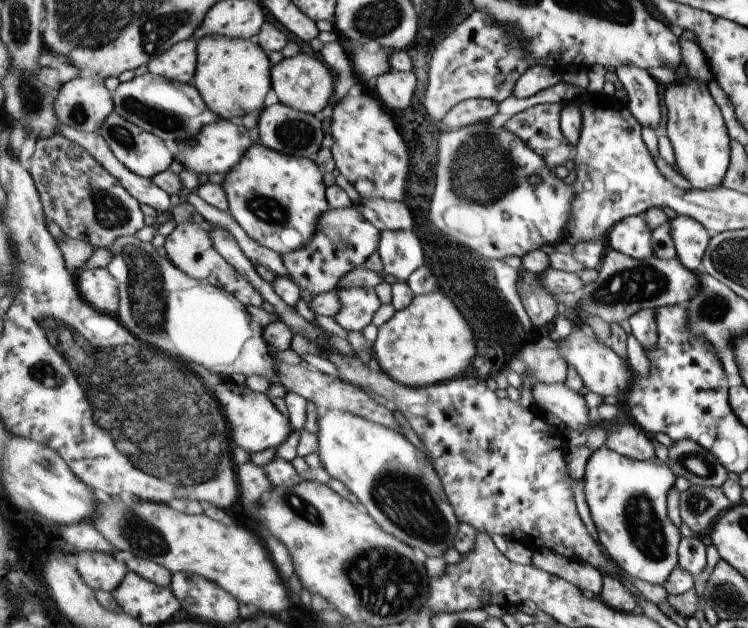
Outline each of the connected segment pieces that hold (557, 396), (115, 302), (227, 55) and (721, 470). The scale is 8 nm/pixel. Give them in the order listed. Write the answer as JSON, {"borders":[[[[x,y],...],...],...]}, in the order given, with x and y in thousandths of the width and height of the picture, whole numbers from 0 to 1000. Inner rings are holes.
{"borders":[[[[713,602],[710,624],[717,651],[741,661],[771,689],[798,677],[789,662],[782,634],[753,610],[723,610]]],[[[142,425],[114,430],[102,441],[119,486],[150,502],[160,495],[160,455]]],[[[283,57],[265,70],[266,108],[259,135],[267,143],[274,164],[298,189],[321,193],[354,166],[357,146],[364,143],[362,89],[341,62],[311,62]]],[[[926,701],[900,704],[892,739],[906,761],[914,760],[929,774],[965,777],[973,768],[972,745]]]]}

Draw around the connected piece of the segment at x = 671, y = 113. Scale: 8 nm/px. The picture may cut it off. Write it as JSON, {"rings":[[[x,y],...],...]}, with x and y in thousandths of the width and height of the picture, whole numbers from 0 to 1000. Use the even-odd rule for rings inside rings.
{"rings":[[[918,115],[910,121],[908,131],[894,134],[892,139],[889,166],[893,172],[893,220],[904,247],[908,277],[925,295],[925,301],[943,304],[944,301],[963,299],[968,293],[979,261],[977,220],[975,220],[972,197],[967,191],[964,172],[959,169],[959,162],[951,153],[947,135],[936,134],[932,127],[921,123]]]}

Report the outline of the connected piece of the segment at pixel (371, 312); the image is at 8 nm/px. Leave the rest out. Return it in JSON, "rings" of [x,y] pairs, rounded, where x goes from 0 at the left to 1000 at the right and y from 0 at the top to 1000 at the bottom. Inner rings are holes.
{"rings":[[[501,457],[456,460],[452,463],[452,471],[457,482],[457,494],[448,510],[461,527],[484,530],[497,516],[511,487]]]}

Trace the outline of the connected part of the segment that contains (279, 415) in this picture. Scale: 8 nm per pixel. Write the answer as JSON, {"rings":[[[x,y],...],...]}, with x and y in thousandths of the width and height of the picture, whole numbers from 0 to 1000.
{"rings":[[[306,607],[298,608],[287,621],[290,635],[299,646],[301,664],[306,669],[313,707],[336,721],[349,721],[362,713],[378,712],[390,694],[393,685],[386,662],[365,646],[356,626],[341,624]]]}

